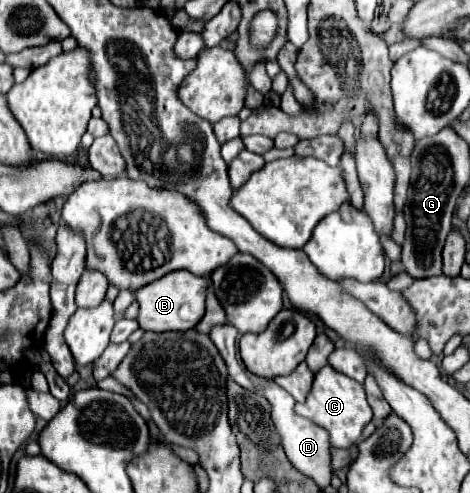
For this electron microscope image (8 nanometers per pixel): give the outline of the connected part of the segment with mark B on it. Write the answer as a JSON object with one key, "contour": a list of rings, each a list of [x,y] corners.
{"contour":[[[189,270],[169,272],[163,278],[137,288],[135,298],[139,302],[139,314],[137,314],[139,328],[151,332],[195,328],[205,314],[205,294],[207,294],[207,278],[195,276]]]}

